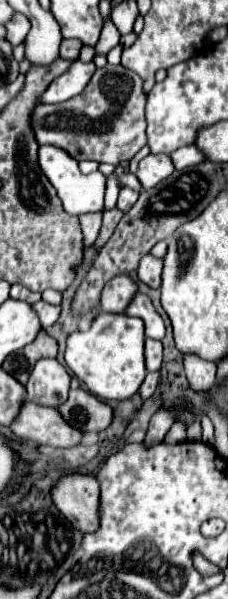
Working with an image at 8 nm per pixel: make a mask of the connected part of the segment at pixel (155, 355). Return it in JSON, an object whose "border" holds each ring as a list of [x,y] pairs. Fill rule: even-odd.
{"border":[[[145,340],[145,366],[149,372],[157,372],[161,368],[163,346],[159,340]]]}

